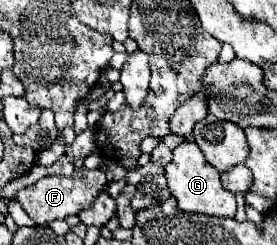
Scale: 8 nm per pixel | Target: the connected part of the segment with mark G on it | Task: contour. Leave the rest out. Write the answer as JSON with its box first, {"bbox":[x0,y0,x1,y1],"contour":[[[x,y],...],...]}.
{"bbox":[166,143,236,217],"contour":[[[180,143],[174,151],[172,161],[166,165],[166,177],[168,177],[168,189],[176,197],[178,207],[192,213],[212,215],[212,217],[234,217],[236,213],[236,197],[228,193],[220,183],[220,173],[204,161],[204,155],[194,143]]]}

